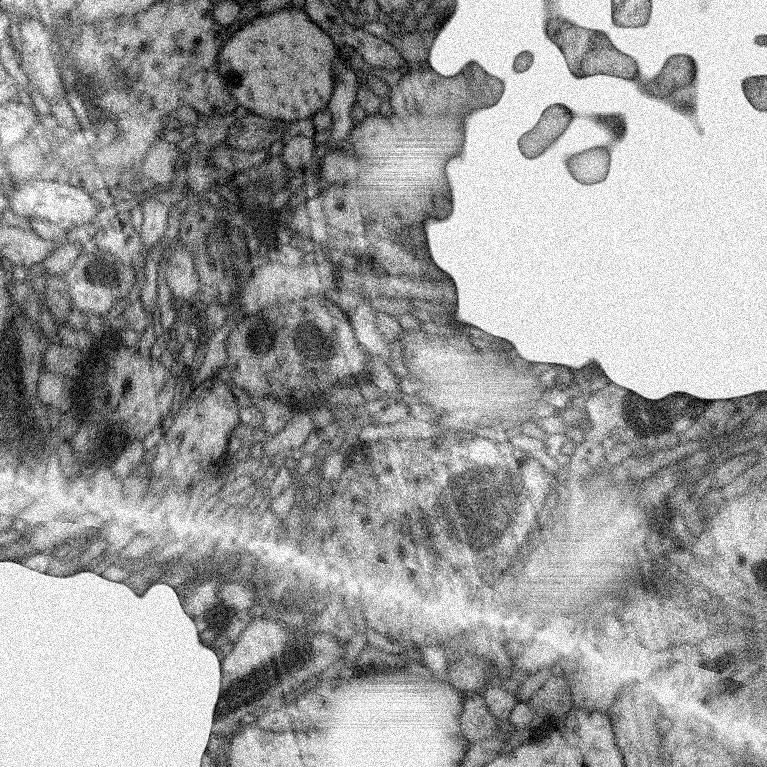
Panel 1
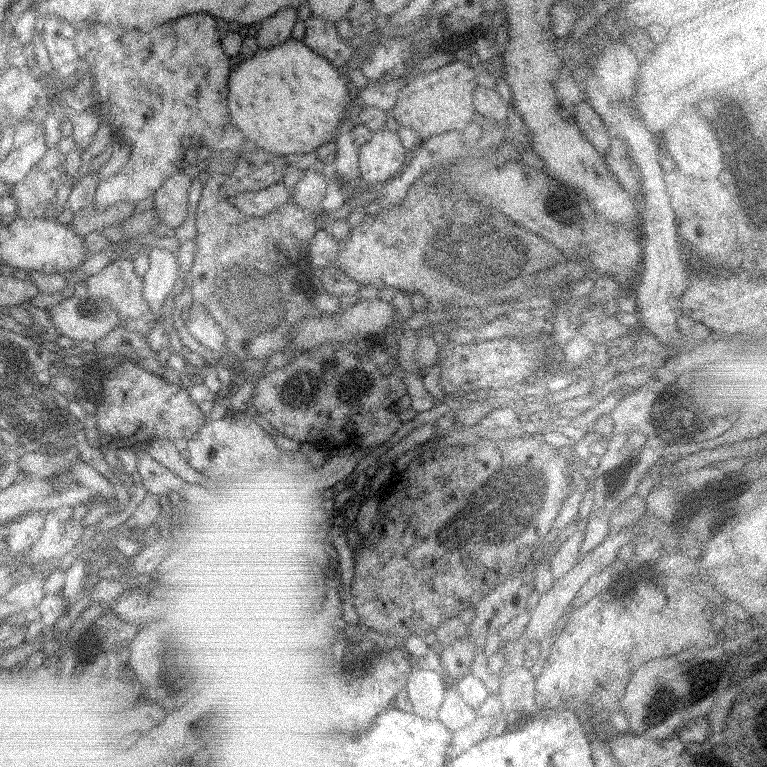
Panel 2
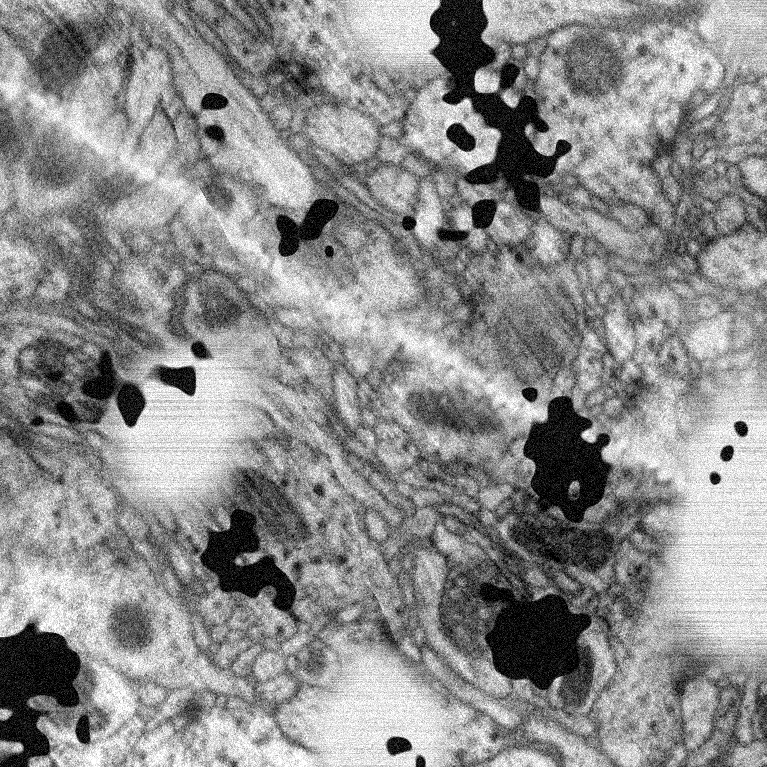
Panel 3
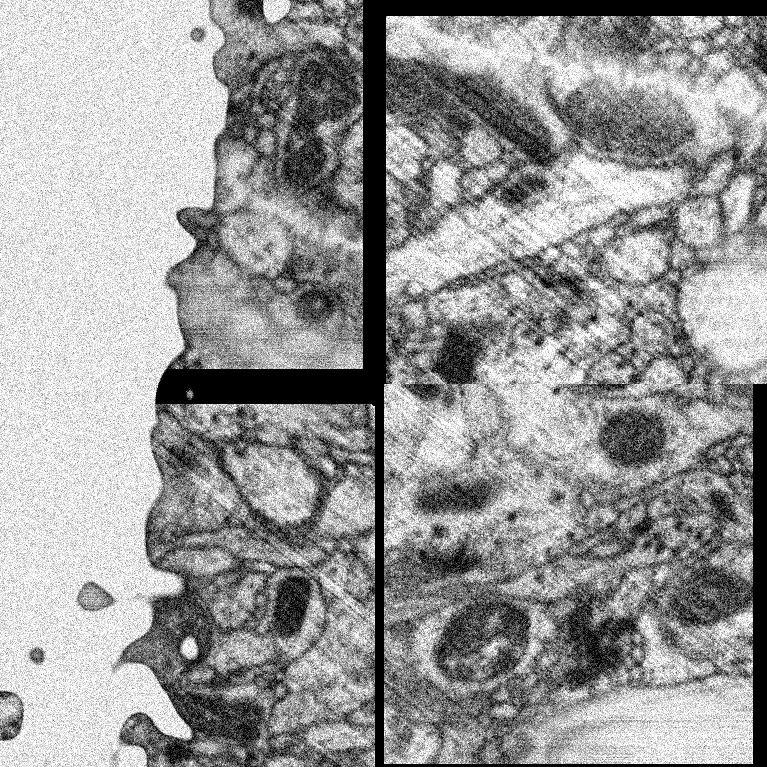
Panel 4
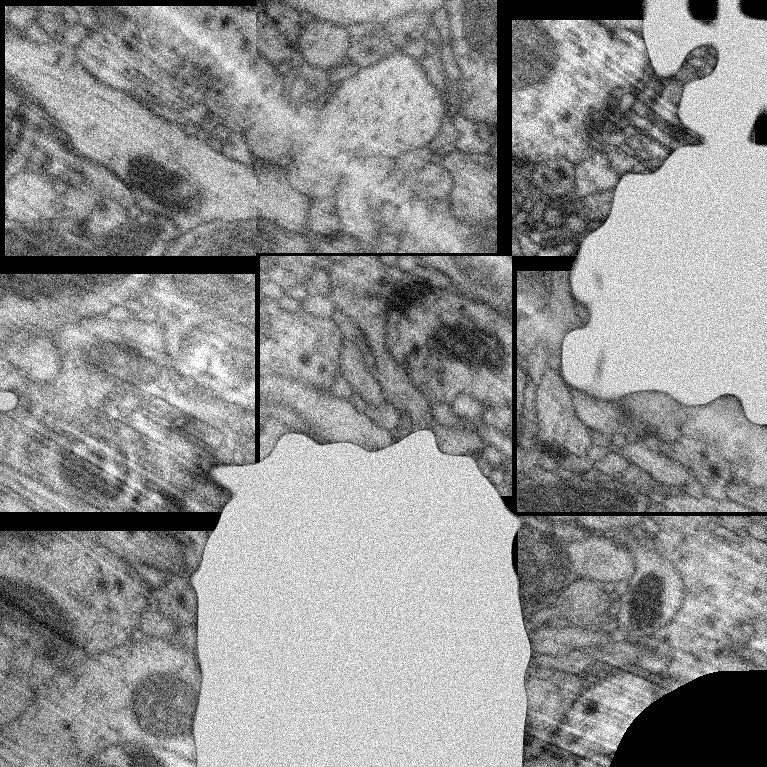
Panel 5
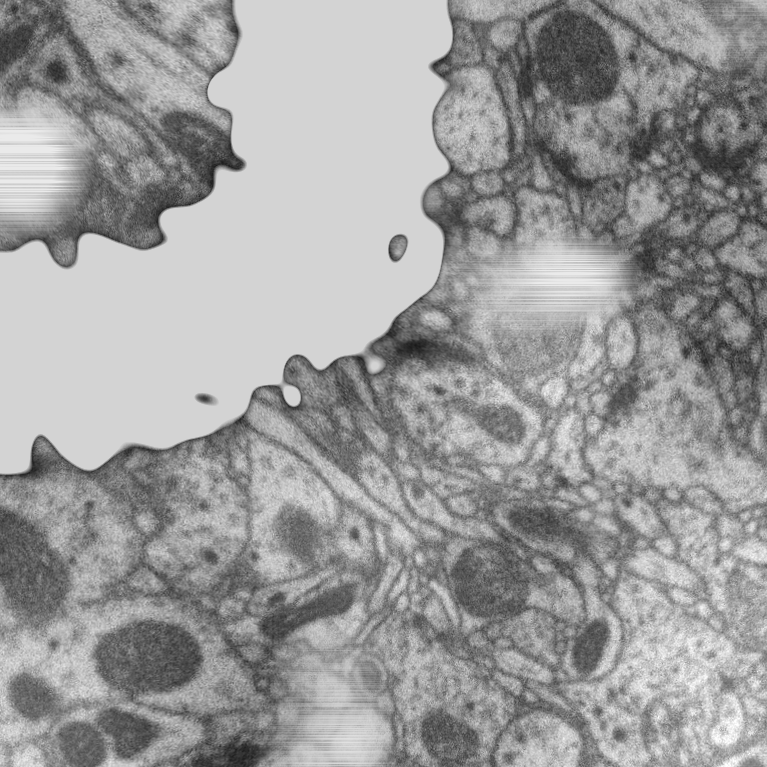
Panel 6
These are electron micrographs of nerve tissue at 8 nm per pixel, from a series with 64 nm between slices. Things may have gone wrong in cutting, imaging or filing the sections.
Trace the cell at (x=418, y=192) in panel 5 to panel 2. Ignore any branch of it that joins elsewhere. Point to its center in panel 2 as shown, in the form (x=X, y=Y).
(x=257, y=204)

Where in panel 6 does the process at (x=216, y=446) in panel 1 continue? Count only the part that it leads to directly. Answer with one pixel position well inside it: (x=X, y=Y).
(x=567, y=437)

